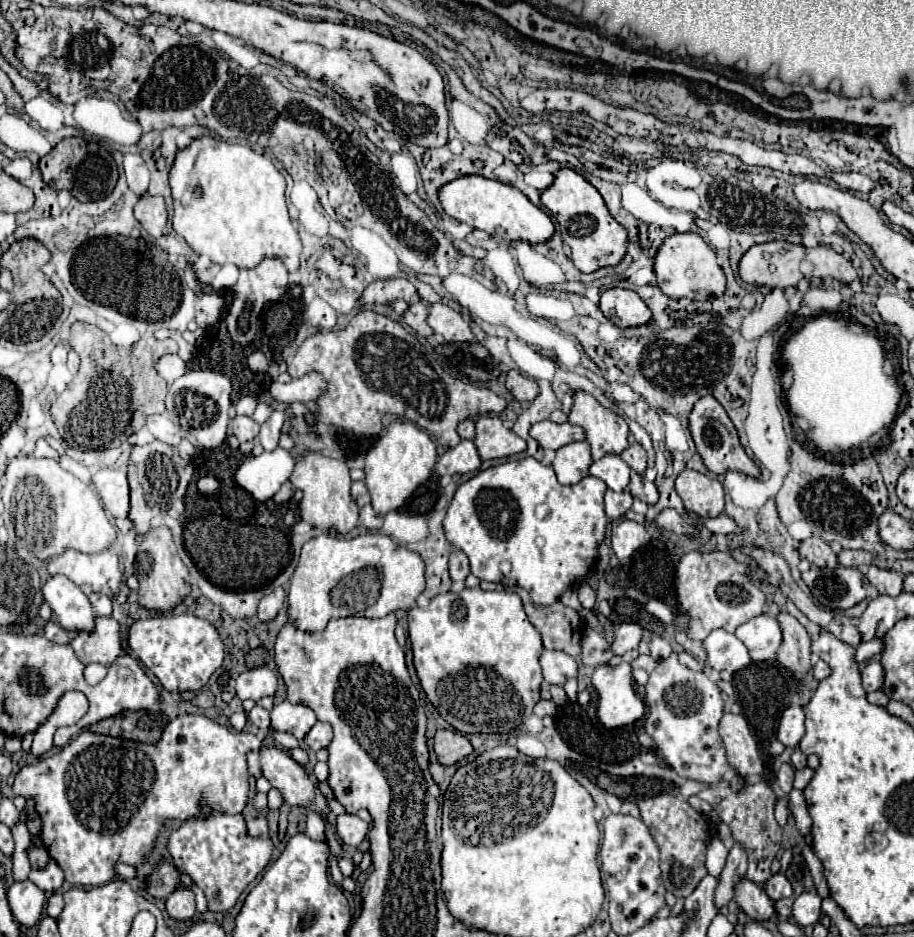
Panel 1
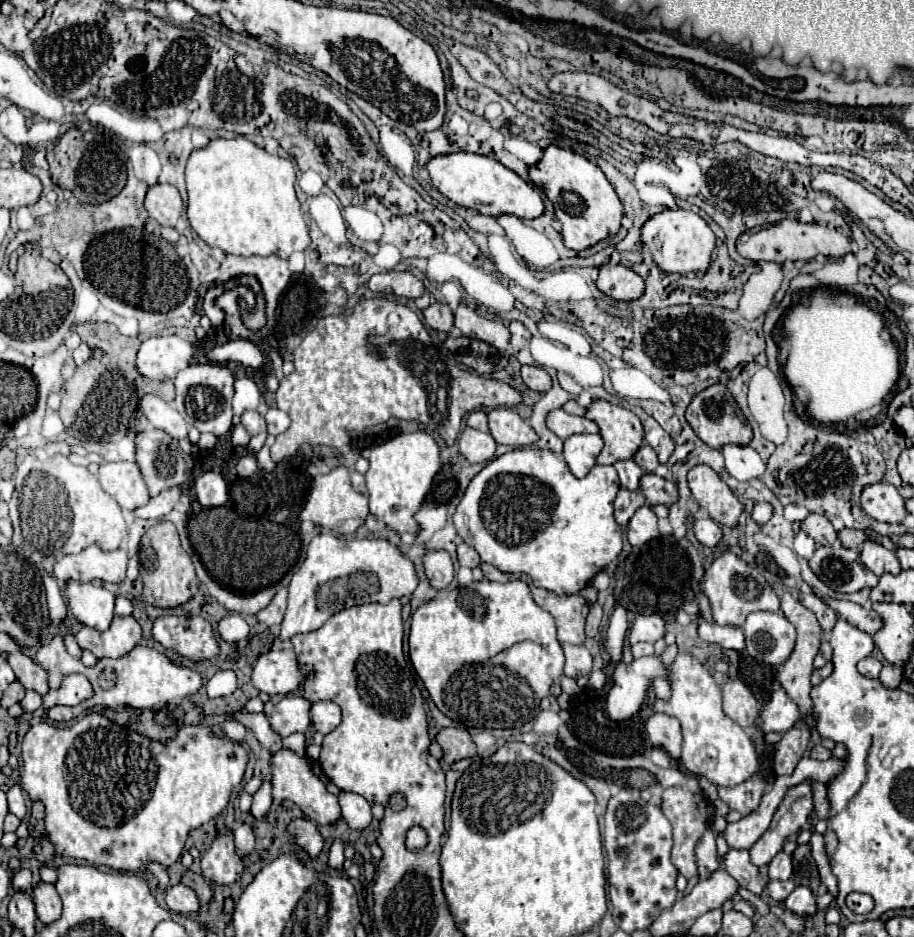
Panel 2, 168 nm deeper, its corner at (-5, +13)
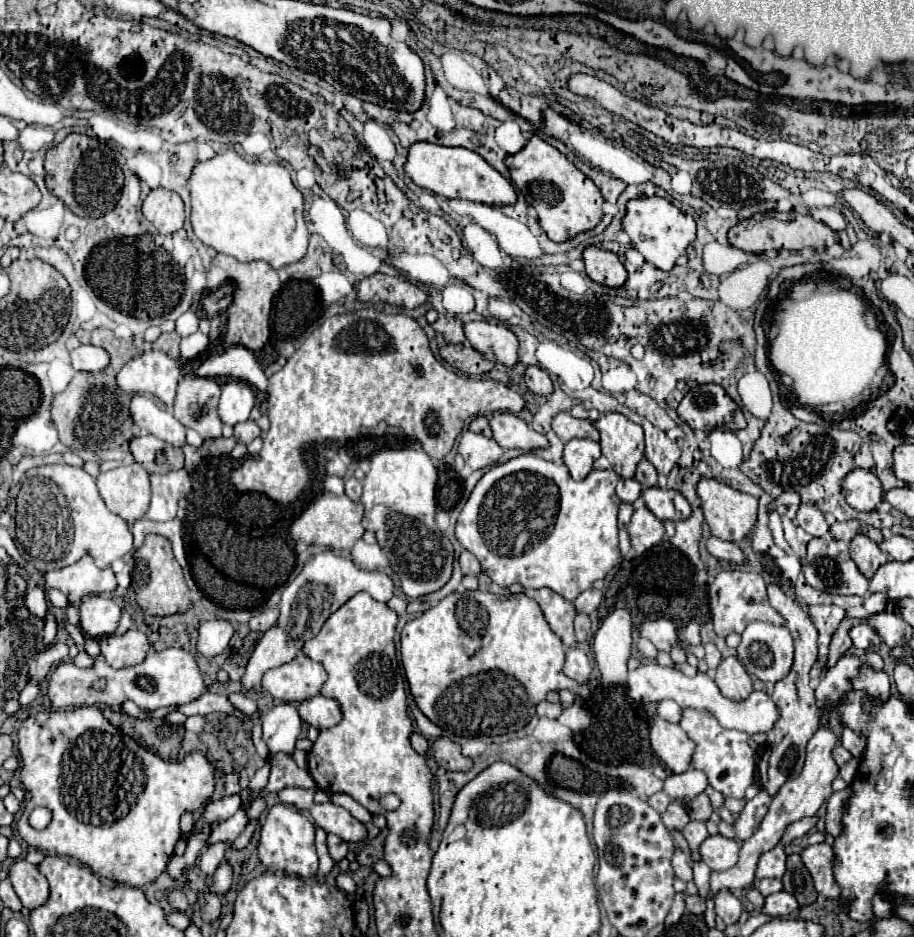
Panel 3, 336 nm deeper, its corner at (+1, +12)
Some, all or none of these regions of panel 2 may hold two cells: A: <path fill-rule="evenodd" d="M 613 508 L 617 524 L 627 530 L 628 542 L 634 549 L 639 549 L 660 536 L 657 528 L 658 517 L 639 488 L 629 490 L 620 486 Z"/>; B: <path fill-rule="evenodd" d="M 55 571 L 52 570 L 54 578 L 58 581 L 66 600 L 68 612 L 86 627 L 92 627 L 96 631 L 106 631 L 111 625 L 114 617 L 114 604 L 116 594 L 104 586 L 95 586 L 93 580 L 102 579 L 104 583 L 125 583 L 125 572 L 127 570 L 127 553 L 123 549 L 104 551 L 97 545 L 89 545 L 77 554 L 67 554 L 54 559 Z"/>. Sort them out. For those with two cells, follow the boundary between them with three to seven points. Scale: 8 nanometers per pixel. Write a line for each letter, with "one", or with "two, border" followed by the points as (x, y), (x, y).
A: two, border (646, 504), (643, 504), (628, 519), (625, 528)
B: two, border (90, 582), (70, 578), (61, 585)

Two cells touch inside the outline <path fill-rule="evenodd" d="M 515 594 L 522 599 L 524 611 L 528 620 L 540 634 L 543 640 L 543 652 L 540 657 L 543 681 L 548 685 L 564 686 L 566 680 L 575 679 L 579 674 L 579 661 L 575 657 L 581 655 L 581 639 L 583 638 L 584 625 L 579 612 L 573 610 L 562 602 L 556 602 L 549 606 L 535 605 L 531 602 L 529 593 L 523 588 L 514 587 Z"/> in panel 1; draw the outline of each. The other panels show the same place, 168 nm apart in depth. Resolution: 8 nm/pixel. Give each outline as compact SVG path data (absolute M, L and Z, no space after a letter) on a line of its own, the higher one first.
M519 587L513 589L522 599L528 620L540 634L543 649L559 650L570 656L579 657L584 631L579 612L565 606L562 602L549 606L535 605L526 590Z
M545 650L540 657L543 681L548 685L564 686L566 680L575 679L579 674L579 661L559 650Z

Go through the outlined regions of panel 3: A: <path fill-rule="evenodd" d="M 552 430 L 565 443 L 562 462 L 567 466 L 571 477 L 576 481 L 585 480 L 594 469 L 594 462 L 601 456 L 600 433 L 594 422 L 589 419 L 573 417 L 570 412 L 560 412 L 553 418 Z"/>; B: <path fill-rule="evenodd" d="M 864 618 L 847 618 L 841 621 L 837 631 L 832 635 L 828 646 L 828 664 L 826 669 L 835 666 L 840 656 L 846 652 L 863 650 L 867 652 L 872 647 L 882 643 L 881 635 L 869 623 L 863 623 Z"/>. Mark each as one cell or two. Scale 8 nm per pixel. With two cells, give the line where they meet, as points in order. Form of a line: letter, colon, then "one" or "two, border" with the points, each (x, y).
A: two, border (598, 442), (584, 437), (574, 437), (565, 443)
B: two, border (862, 623), (858, 623), (848, 632), (853, 649)

